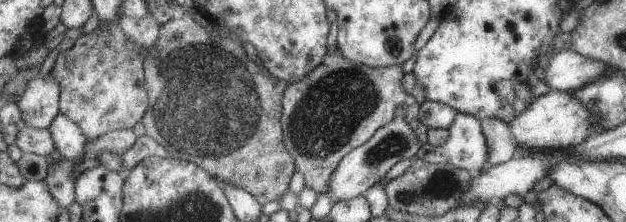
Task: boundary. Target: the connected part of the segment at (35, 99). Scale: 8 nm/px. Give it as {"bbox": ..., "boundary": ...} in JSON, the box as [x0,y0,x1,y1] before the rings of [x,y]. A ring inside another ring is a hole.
{"bbox":[17,73,60,129],"boundary":[[[50,73],[32,78],[17,103],[25,125],[48,129],[54,117],[60,114],[60,93],[60,87]]]}

